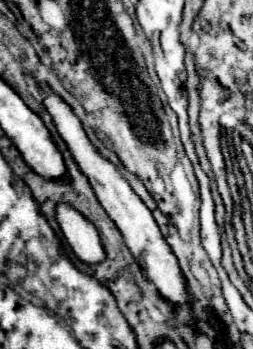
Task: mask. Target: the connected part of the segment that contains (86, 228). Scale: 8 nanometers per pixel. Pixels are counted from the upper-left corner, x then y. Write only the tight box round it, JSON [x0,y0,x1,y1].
[56,202,106,266]

